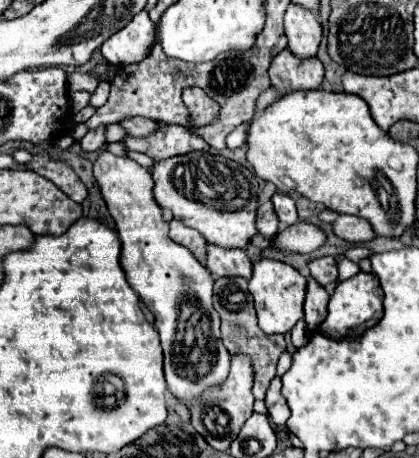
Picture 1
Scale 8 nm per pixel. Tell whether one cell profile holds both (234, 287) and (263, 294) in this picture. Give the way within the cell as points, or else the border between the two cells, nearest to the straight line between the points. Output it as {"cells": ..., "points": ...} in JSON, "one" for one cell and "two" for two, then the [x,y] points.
{"cells":"two","points":[[249,279],[248,290],[250,291],[250,294],[253,296],[253,303],[257,312],[257,321],[259,327],[266,334],[283,334],[287,336]]}

